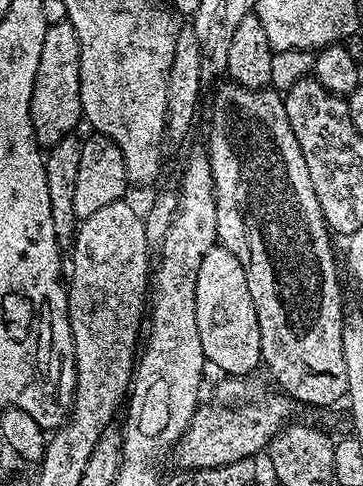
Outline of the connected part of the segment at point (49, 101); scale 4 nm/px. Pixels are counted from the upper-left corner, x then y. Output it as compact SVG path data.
M68 20L53 23L45 31L45 43L41 43L41 63L37 63L37 79L31 96L31 122L35 139L40 146L56 145L63 137L76 132L79 121L84 120L81 107L81 51L77 31Z

